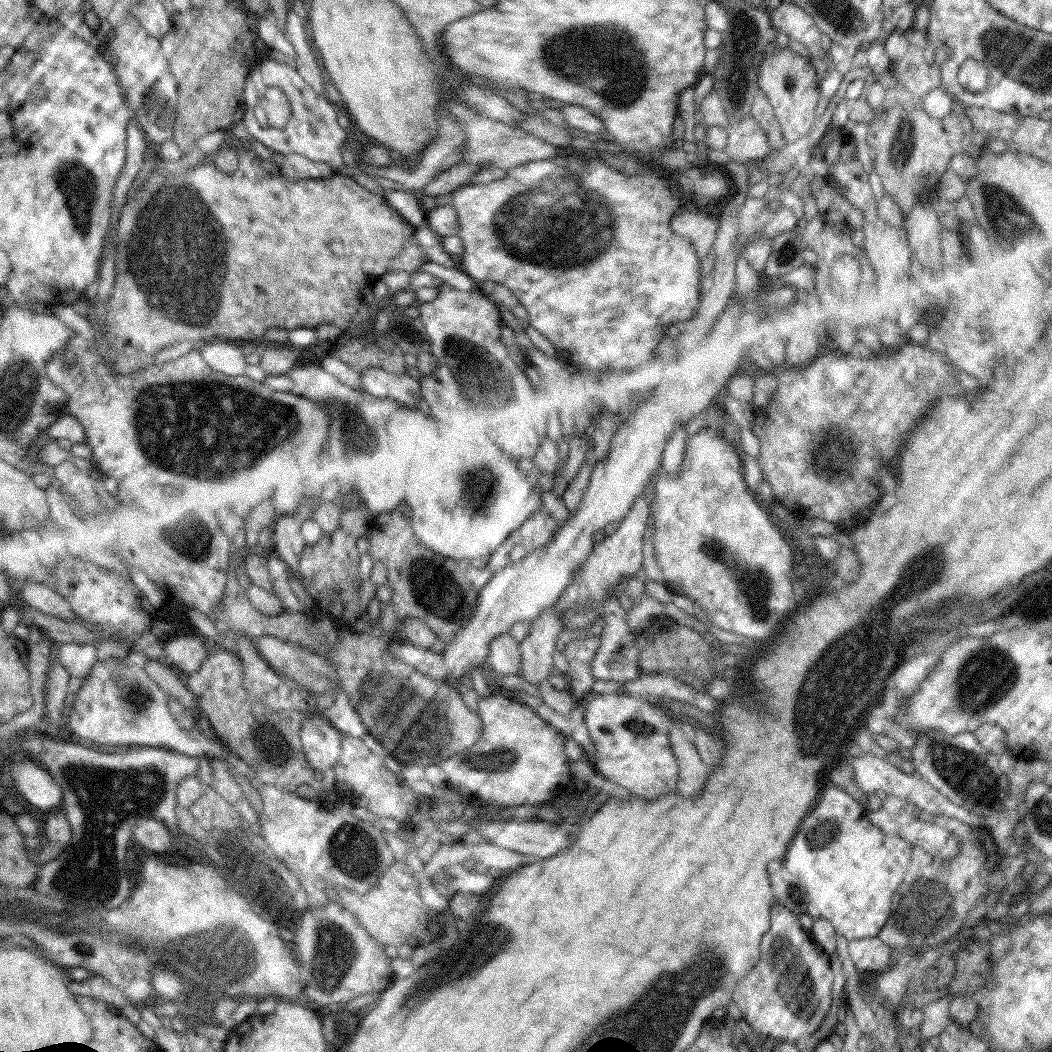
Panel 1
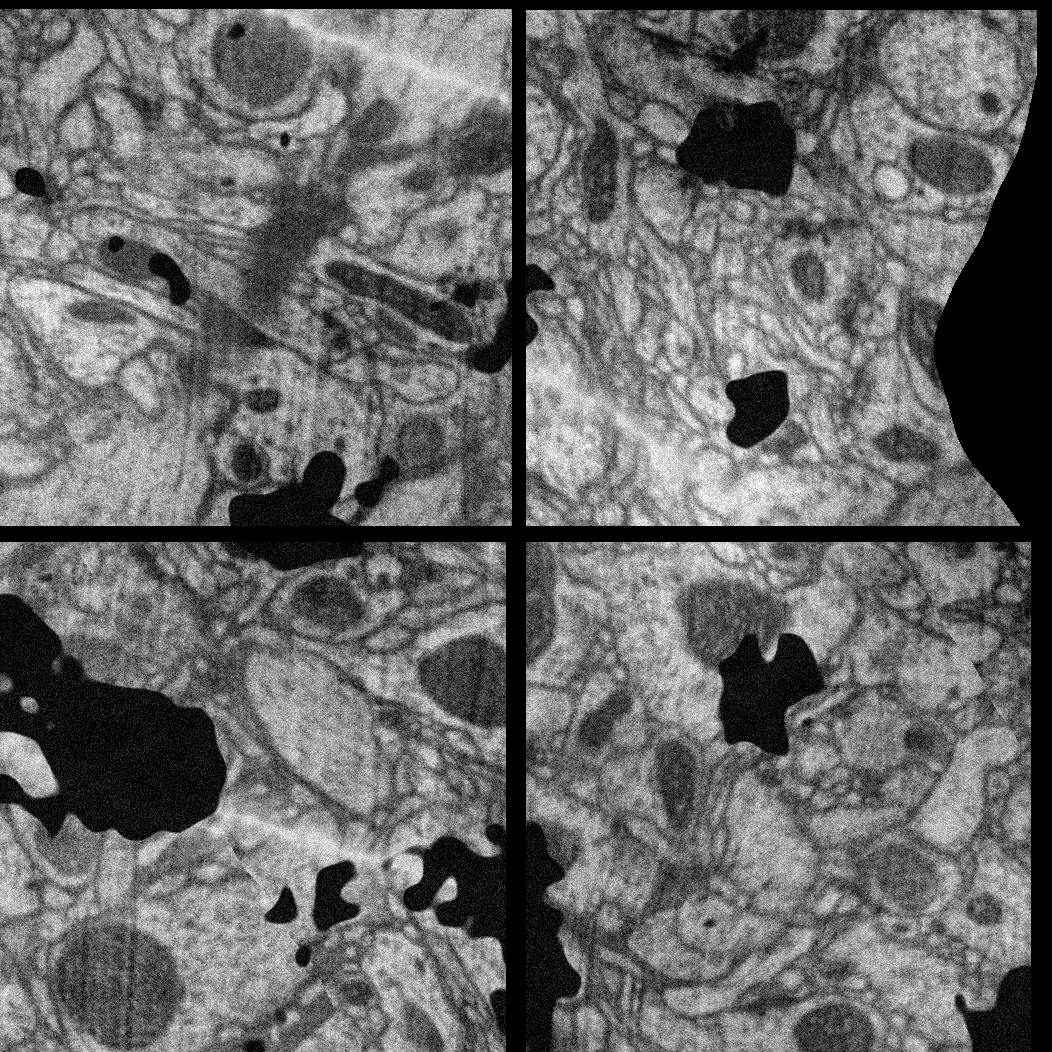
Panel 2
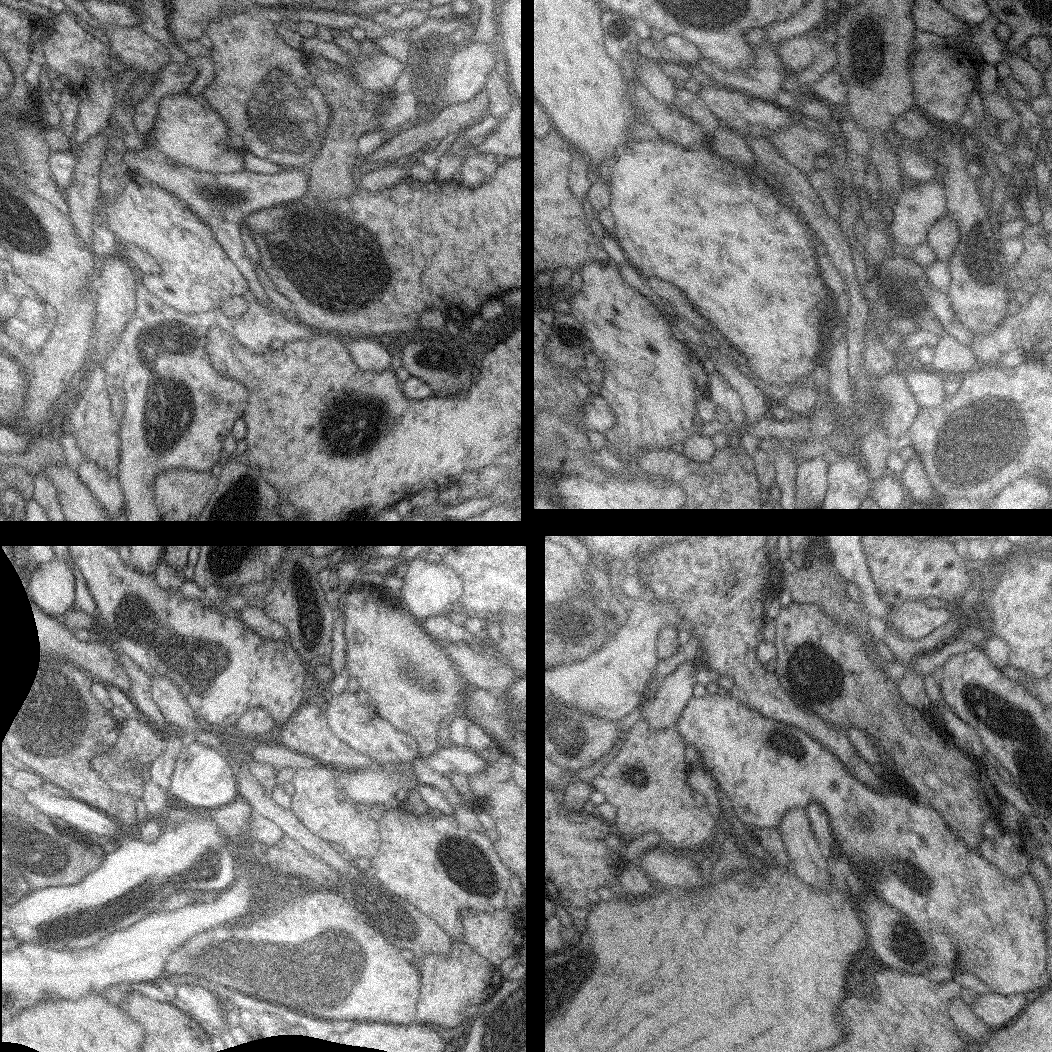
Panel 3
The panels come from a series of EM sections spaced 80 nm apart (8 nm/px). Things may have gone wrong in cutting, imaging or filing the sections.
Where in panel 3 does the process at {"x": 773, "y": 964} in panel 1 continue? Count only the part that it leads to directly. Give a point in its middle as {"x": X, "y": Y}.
{"x": 906, "y": 1033}

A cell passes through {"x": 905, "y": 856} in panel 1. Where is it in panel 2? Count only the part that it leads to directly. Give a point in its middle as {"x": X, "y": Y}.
{"x": 316, "y": 429}

